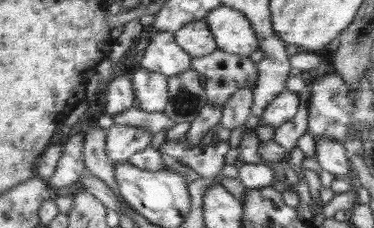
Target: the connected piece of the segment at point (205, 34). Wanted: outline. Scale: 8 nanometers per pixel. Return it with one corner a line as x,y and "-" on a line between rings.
190,22
175,32
178,46
193,57
209,56
217,49
216,41
207,22

